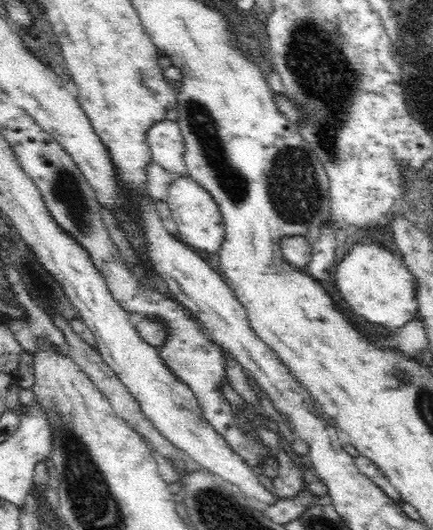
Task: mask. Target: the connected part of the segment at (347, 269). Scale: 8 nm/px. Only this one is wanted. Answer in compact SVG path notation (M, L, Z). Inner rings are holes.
M369 240L361 242L361 244L359 244L359 241L355 242L349 248L349 254L339 264L335 265L334 282L353 312L357 316L373 322L373 324L381 324L381 326L387 326L387 328L401 328L417 316L416 277L407 268L403 257L393 254L393 251L387 247L375 246Z

